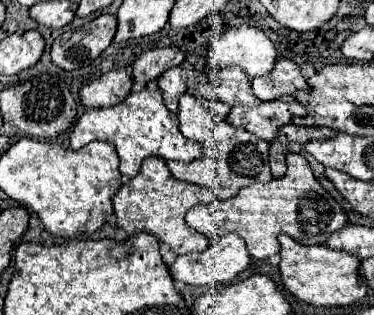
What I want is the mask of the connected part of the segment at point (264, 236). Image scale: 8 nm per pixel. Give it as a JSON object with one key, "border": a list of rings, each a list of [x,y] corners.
{"border":[[[301,154],[287,156],[287,172],[283,178],[273,178],[269,184],[251,184],[229,200],[213,200],[193,206],[187,212],[187,224],[205,236],[237,234],[245,240],[251,258],[267,260],[279,252],[279,234],[289,234],[299,244],[325,244],[325,240],[345,226],[345,212],[315,180],[309,162]]]}

